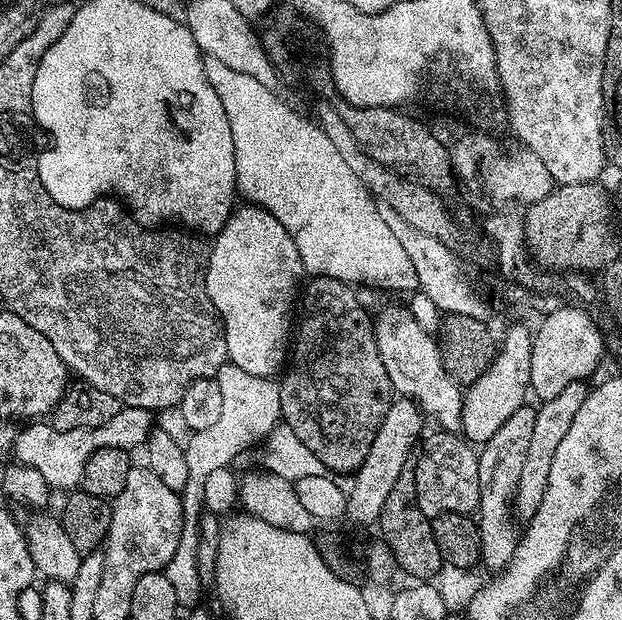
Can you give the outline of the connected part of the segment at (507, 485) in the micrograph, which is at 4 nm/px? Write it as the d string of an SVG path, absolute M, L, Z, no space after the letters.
M524 406L514 411L507 422L498 427L487 443L478 449L479 453L479 481L481 482L481 498L477 509L477 523L479 526L479 537L481 538L481 557L482 567L492 568L492 573L498 574L507 567L507 563L513 558L513 554L519 545L521 535L520 525L515 525L517 521L516 513L513 509L515 496L519 491L519 483L525 470L525 458L529 458L529 442L533 442L533 426L535 425L536 409Z

